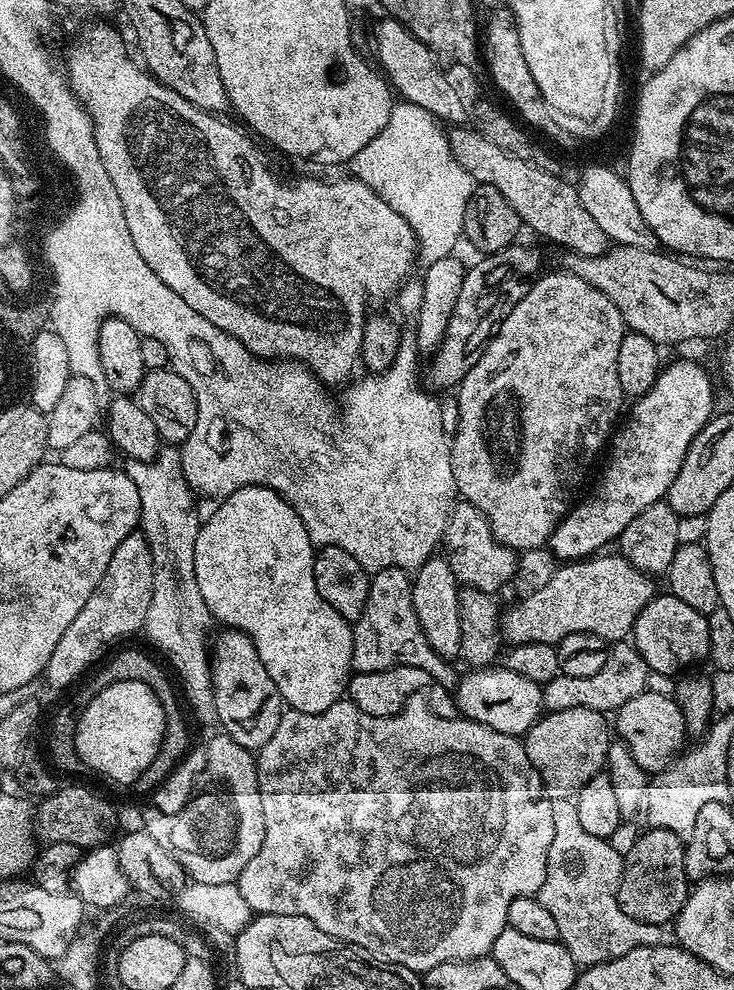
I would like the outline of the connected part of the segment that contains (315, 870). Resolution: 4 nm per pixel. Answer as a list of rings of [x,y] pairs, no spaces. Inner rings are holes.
[[[417,694],[404,704],[403,710],[393,716],[375,716],[358,710],[352,701],[342,698],[334,706],[322,710],[318,714],[306,714],[305,712],[294,712],[286,710],[278,722],[278,730],[270,737],[270,742],[262,746],[255,753],[256,769],[258,770],[258,790],[262,794],[262,812],[266,814],[266,838],[262,838],[262,847],[250,862],[246,862],[246,870],[242,870],[239,878],[242,896],[246,898],[248,905],[252,907],[253,913],[265,916],[266,914],[294,914],[302,918],[310,918],[318,930],[326,930],[334,938],[338,938],[347,944],[353,944],[359,948],[365,948],[370,954],[380,957],[381,960],[389,960],[391,964],[406,966],[410,970],[421,974],[428,972],[434,966],[442,962],[454,962],[455,960],[479,960],[487,957],[494,946],[494,938],[502,934],[502,930],[508,927],[508,915],[510,914],[510,902],[523,896],[536,896],[540,891],[542,882],[546,878],[546,862],[550,854],[550,842],[554,842],[554,810],[552,809],[552,797],[546,794],[542,778],[538,770],[530,762],[523,743],[517,737],[498,734],[498,730],[490,730],[490,726],[479,724],[473,720],[457,718],[438,718],[428,706],[428,701],[423,695]]]

